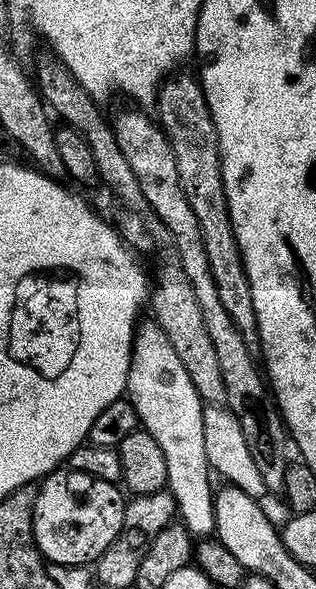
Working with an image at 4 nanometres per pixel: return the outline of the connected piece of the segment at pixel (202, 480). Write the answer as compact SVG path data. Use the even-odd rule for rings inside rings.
M144 320L137 324L132 339L131 363L127 371L127 387L125 389L126 397L138 411L141 426L154 436L158 442L158 447L162 449L166 458L166 487L176 501L177 516L181 524L185 525L193 538L206 539L215 532L216 512L213 507L215 501L214 485L210 483L212 472L206 459L204 402L194 390L194 383L191 382L186 367L175 354L170 339L166 338L166 333L158 327L155 321Z

